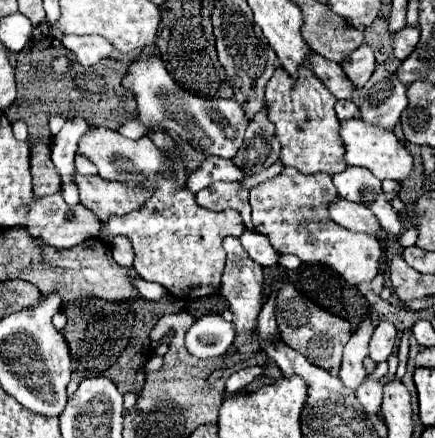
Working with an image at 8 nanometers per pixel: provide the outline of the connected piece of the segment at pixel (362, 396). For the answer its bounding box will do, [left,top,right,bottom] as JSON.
[356,378,382,414]

